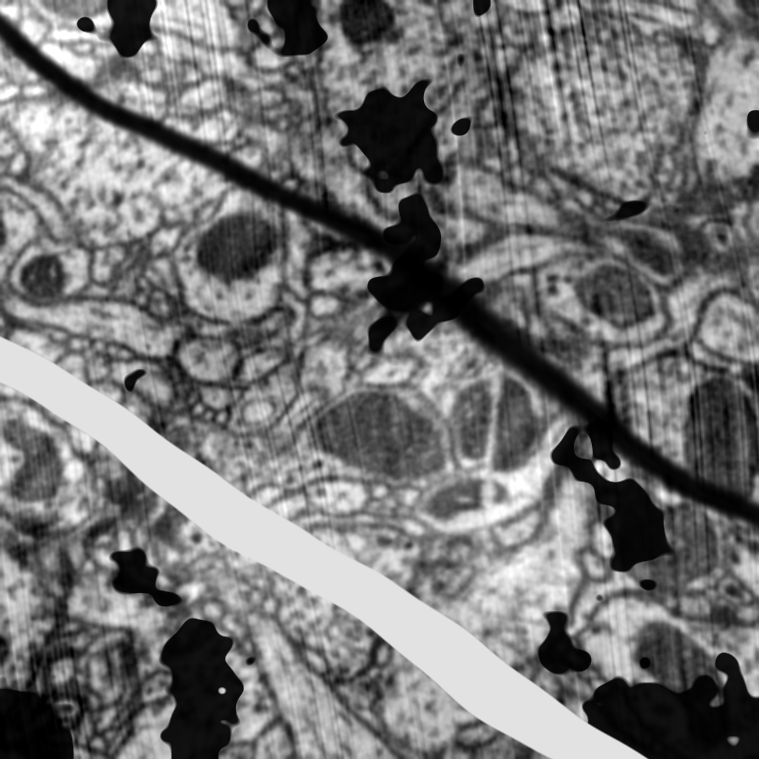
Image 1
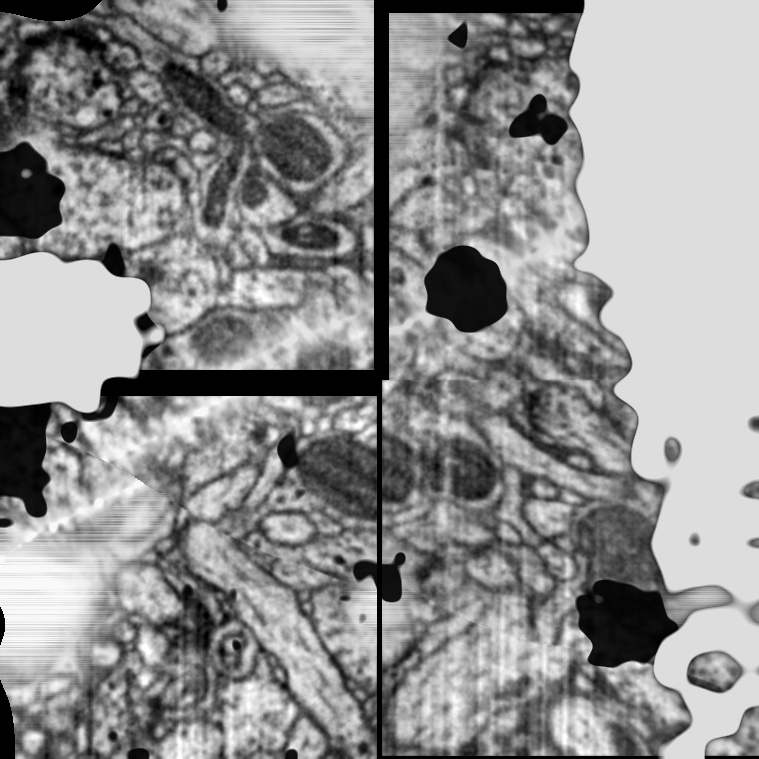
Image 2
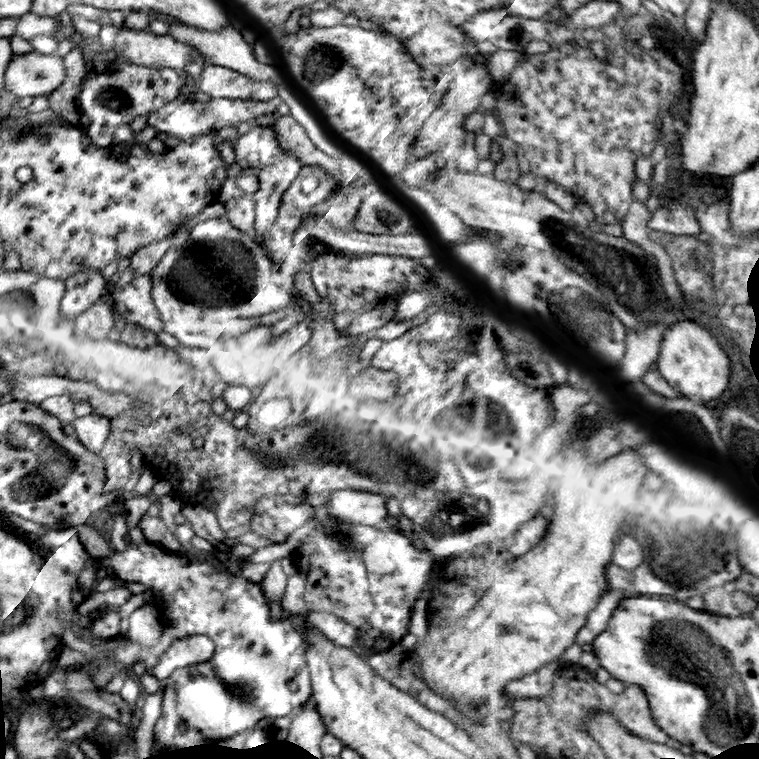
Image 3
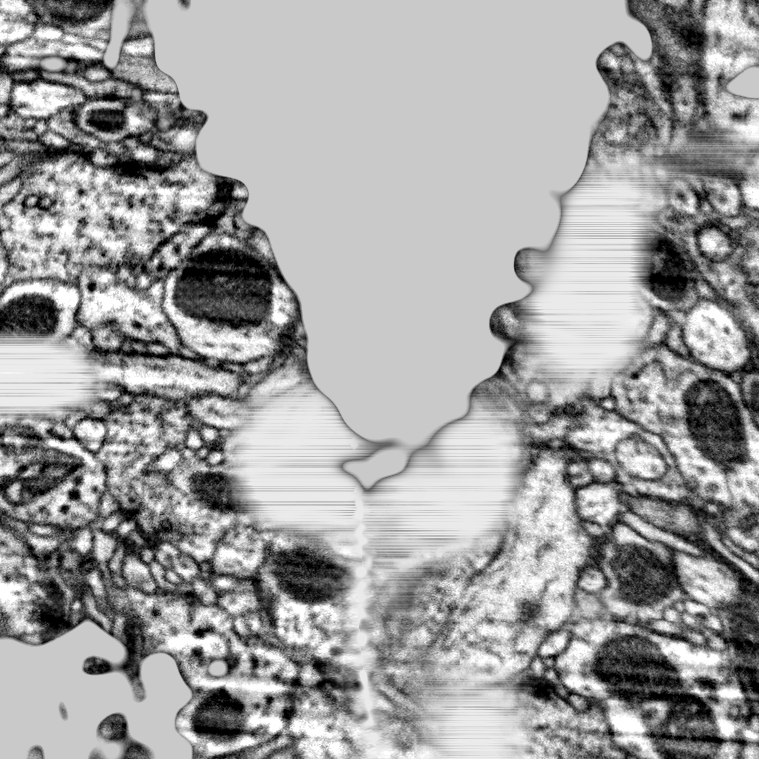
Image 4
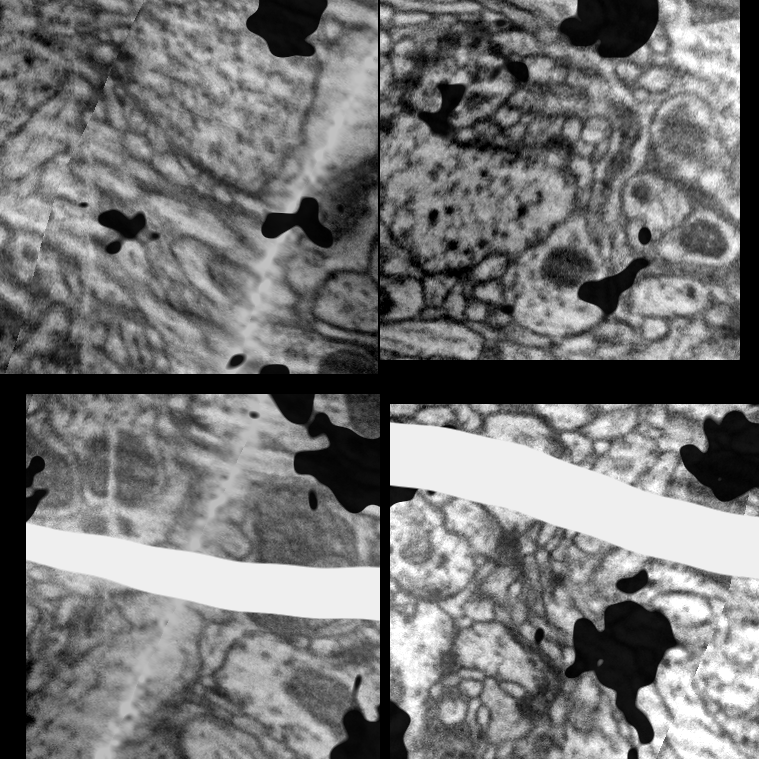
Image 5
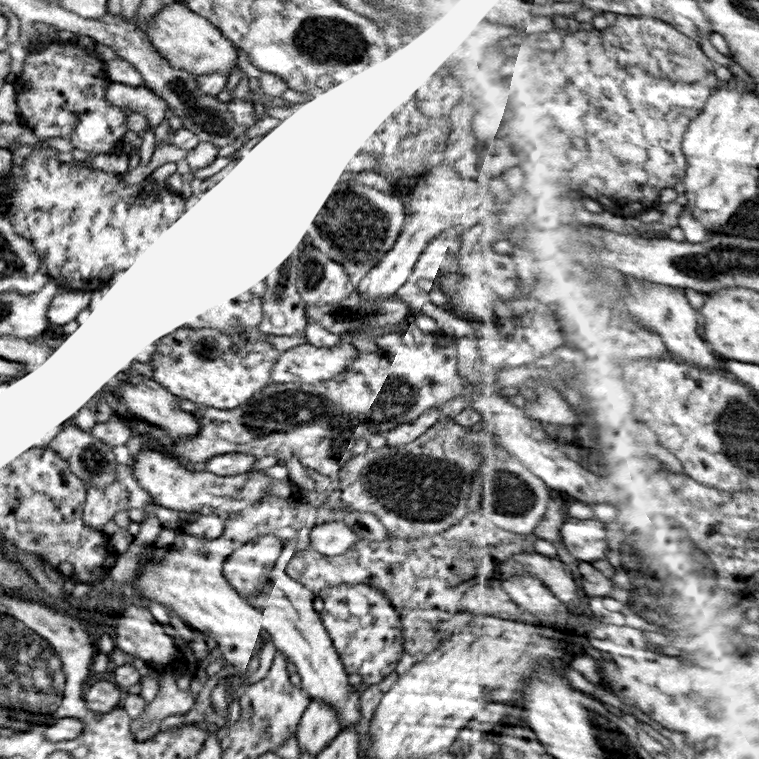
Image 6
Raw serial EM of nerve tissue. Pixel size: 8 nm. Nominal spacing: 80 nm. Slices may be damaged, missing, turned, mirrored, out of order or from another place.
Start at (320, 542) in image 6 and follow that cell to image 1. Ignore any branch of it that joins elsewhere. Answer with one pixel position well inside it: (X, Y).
(339, 498)

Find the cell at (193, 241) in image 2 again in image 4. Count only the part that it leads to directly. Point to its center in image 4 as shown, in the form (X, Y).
(227, 304)

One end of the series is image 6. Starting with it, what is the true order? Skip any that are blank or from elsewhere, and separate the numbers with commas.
6, 2, 5, 1, 3, 4

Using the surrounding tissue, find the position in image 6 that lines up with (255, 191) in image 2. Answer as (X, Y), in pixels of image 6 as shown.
(318, 274)

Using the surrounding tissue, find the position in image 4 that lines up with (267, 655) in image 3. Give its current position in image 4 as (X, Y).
(240, 687)

